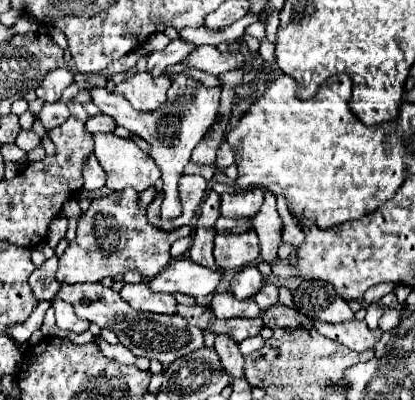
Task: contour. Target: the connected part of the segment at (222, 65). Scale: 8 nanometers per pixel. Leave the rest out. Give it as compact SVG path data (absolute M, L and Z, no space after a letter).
M201 45L197 47L191 55L187 55L187 59L183 59L183 67L191 67L191 69L199 69L211 75L221 75L229 69L237 69L245 63L245 57L241 53L231 55L229 51L219 53L215 47L211 45Z

